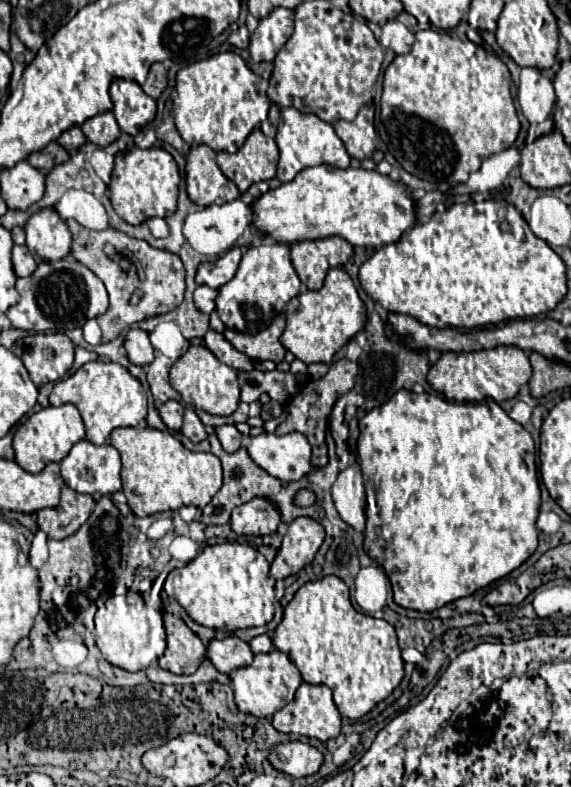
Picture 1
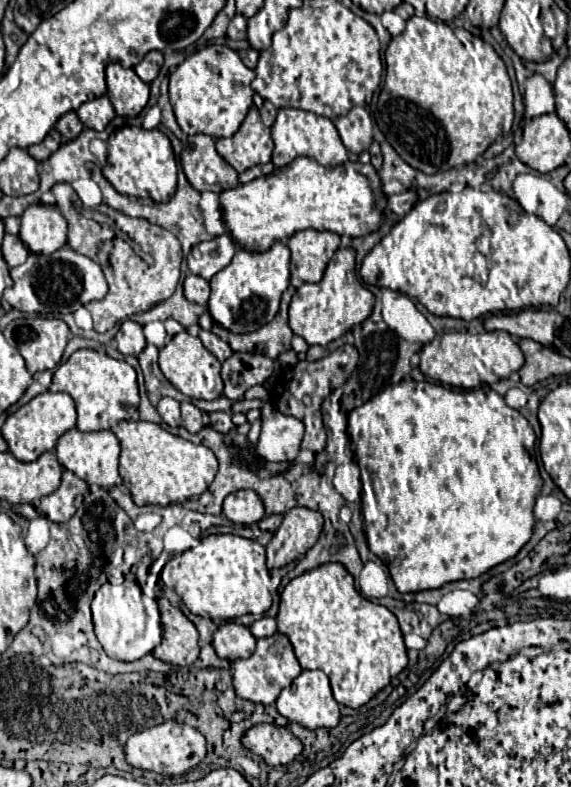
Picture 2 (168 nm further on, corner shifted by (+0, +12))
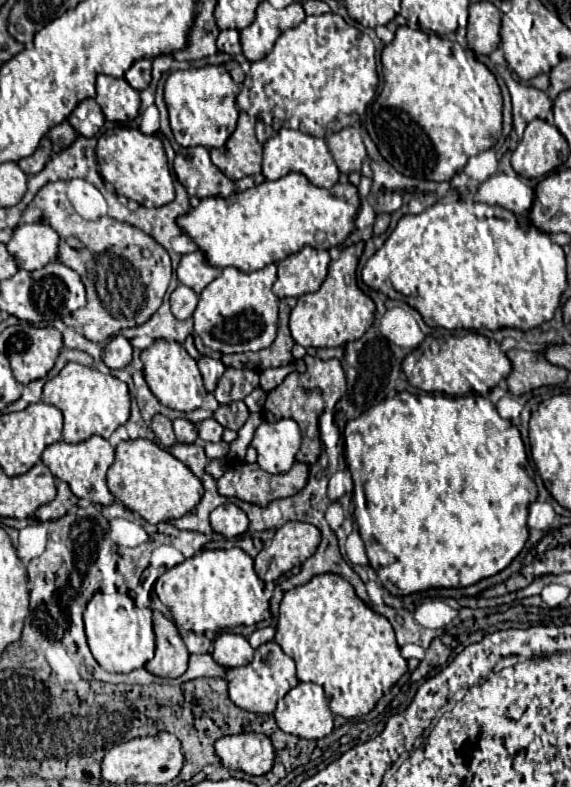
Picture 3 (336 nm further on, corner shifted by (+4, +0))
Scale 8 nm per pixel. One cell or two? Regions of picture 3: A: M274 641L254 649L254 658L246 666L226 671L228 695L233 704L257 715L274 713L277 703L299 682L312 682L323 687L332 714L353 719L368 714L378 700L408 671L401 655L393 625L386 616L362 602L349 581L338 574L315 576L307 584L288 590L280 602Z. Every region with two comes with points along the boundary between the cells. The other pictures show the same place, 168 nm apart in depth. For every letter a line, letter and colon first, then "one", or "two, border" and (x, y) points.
A: two, border (274, 640), (294, 662), (295, 674), (300, 680)

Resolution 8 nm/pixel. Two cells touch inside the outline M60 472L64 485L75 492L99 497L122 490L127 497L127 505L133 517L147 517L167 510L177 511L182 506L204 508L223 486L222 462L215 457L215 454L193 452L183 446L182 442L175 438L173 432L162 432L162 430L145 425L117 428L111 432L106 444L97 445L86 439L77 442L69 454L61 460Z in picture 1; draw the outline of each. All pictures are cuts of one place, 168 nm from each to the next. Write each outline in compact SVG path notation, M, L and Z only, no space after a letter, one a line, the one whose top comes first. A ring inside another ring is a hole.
M145 425L113 430L108 443L119 451L122 491L133 517L147 517L182 506L204 508L223 486L222 462L215 454L193 452L175 438L173 432Z
M86 439L74 444L69 454L60 462L60 472L64 485L72 488L75 492L91 494L95 497L111 495L112 492L122 490L121 469L122 462L116 448L113 448L109 443L93 444Z

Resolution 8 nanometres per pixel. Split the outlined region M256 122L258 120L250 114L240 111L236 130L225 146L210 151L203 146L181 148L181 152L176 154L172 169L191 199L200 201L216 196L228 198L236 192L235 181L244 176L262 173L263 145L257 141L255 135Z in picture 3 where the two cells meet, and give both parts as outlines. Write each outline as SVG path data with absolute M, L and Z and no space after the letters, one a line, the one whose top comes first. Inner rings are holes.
M240 111L235 132L225 146L210 150L211 163L232 182L262 173L263 145L257 141L257 119Z
M181 148L176 155L172 169L191 199L228 198L235 194L235 183L211 163L208 148Z

